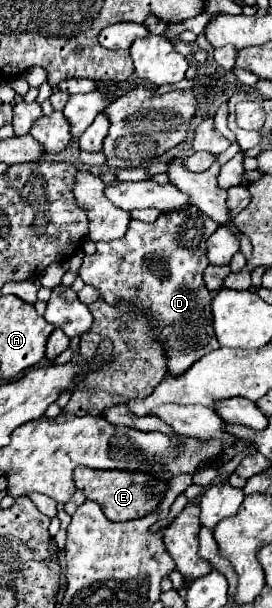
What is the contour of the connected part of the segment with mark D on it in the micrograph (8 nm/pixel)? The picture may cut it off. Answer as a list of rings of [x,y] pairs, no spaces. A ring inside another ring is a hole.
[[[197,206],[161,214],[151,224],[133,220],[123,238],[97,242],[97,252],[85,256],[79,270],[81,280],[95,286],[107,304],[135,304],[157,320],[153,332],[165,346],[167,374],[173,374],[173,378],[189,370],[207,352],[221,348],[213,334],[209,310],[213,294],[203,282],[203,272],[209,266],[207,240],[217,228],[219,224]]]

